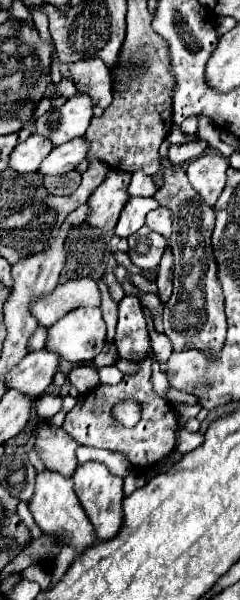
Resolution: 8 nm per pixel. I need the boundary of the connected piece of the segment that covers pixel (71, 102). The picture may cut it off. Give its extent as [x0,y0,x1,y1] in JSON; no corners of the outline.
[36,93,92,147]

